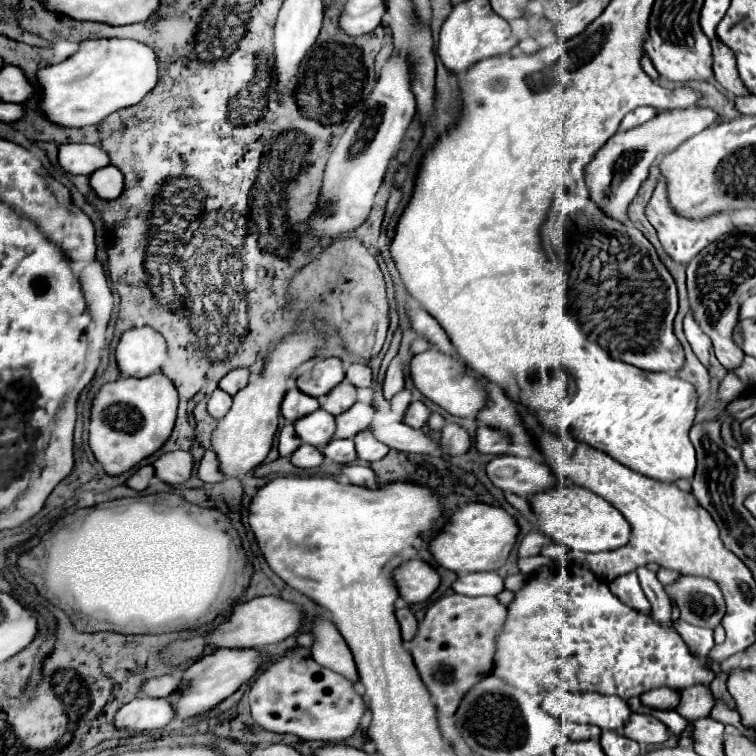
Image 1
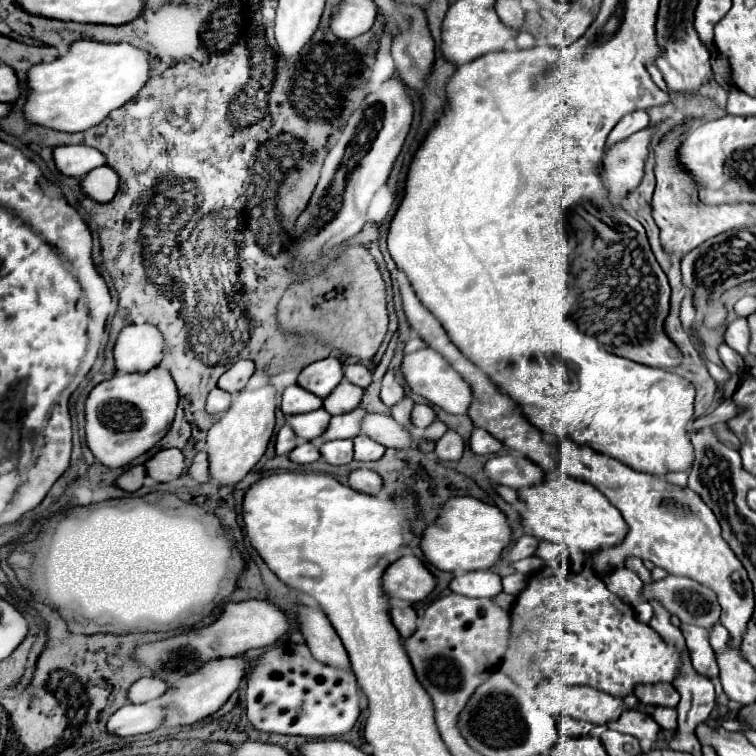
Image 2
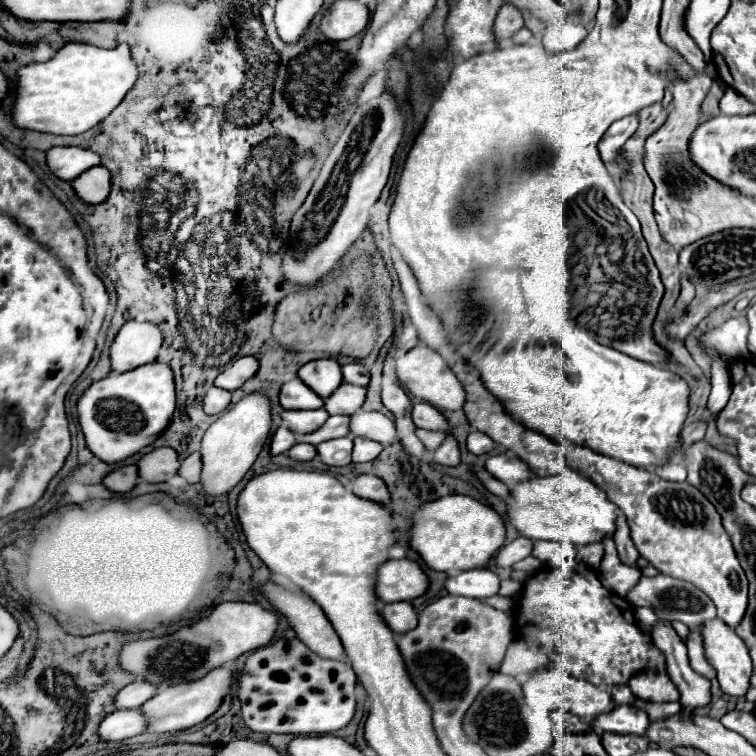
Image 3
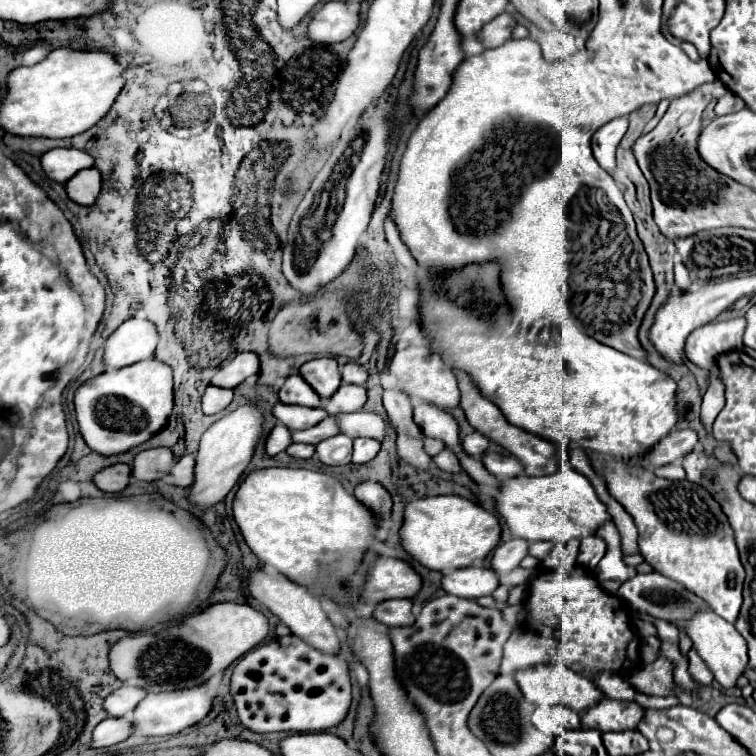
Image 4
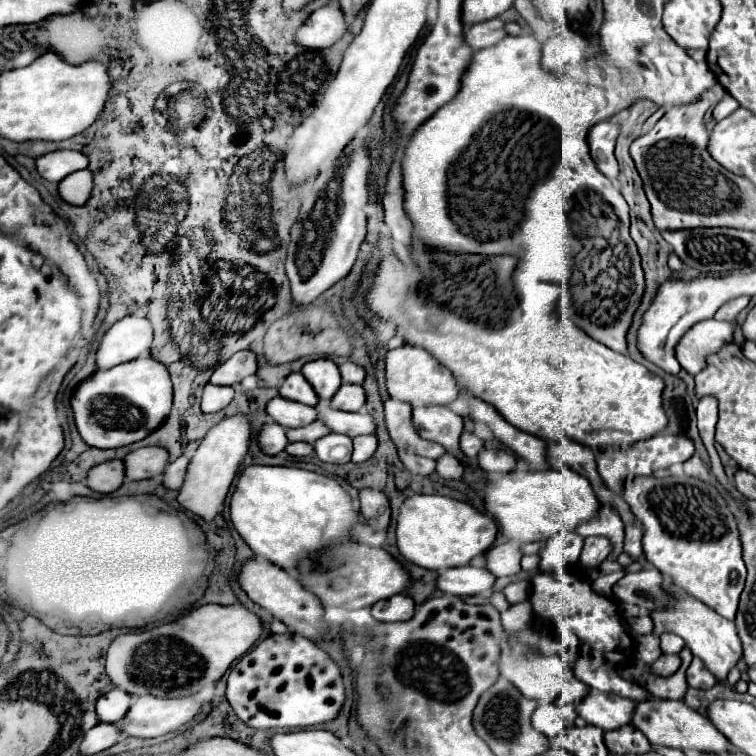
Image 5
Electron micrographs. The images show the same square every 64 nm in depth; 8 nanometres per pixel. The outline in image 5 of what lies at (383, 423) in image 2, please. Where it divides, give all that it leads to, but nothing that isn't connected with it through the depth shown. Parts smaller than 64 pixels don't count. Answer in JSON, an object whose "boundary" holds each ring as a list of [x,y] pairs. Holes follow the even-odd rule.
{"boundary":[[[320,402],[316,404],[316,412],[318,412],[318,420],[324,422],[336,434],[346,434],[354,438],[360,434],[376,432],[376,422],[368,412],[340,412]]]}

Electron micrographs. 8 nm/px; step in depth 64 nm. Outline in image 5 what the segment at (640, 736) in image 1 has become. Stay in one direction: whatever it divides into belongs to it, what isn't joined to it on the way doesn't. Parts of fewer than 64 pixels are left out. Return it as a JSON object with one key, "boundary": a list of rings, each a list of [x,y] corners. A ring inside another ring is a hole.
{"boundary":[[[588,692],[582,700],[574,704],[578,716],[586,724],[598,726],[602,730],[616,730],[632,722],[632,700],[616,696],[616,694],[606,694],[606,692]]]}

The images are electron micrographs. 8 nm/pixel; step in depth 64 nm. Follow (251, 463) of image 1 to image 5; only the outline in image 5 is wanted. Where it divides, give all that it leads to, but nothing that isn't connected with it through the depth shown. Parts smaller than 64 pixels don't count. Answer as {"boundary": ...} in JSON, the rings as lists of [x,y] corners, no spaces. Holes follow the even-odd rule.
{"boundary":[[[242,414],[232,416],[232,418],[216,424],[206,434],[206,438],[198,446],[196,454],[190,458],[188,472],[184,476],[184,484],[178,494],[180,506],[184,506],[186,510],[190,510],[196,516],[204,518],[206,522],[210,522],[220,512],[224,498],[228,494],[228,488],[230,488],[238,468],[242,466],[244,456],[248,454],[248,442],[250,442],[250,420],[246,416],[242,416]]]}

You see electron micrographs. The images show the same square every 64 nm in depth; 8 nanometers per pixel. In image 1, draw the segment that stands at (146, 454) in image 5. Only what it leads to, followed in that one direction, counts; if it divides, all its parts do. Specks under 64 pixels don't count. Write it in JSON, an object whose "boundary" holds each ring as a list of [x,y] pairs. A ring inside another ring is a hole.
{"boundary":[[[174,450],[162,454],[154,464],[154,476],[168,484],[180,484],[190,478],[192,456],[184,450]]]}

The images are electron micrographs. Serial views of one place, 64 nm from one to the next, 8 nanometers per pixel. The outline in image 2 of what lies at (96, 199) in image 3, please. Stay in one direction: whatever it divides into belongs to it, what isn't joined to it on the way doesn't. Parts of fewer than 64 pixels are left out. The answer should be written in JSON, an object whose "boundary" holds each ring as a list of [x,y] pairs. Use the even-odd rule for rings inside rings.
{"boundary":[[[100,166],[80,180],[80,188],[96,202],[110,202],[118,190],[118,182],[118,174],[110,166]]]}

